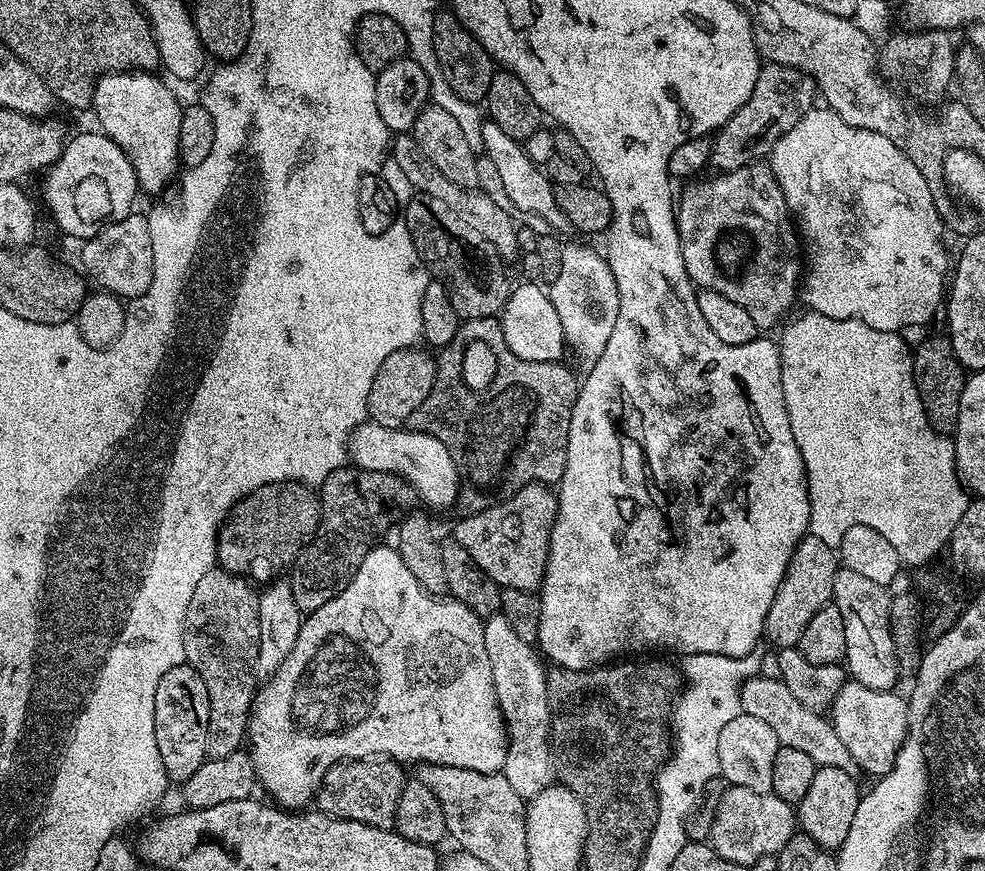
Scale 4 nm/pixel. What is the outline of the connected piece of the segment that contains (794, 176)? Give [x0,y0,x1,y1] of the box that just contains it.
[770,106,950,333]

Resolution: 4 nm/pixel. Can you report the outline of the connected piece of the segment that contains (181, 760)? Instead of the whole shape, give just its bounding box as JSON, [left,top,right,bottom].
[154,662,210,786]

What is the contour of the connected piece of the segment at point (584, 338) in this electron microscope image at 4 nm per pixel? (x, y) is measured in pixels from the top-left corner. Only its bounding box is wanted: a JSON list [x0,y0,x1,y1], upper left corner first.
[550,243,618,374]

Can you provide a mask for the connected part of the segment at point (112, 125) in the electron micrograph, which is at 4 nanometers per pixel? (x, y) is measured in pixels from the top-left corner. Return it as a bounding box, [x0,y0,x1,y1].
[91,70,182,192]

